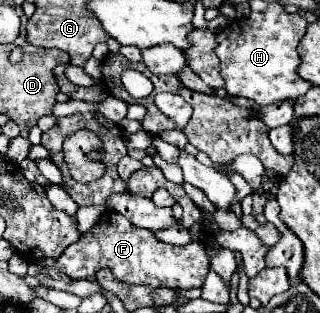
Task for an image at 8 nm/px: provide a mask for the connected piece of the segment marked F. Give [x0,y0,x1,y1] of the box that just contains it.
[56,213,210,289]

